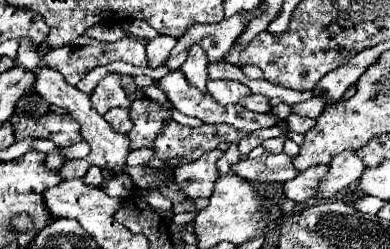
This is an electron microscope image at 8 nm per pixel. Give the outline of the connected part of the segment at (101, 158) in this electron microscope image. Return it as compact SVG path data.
M20 39L18 43L20 43L20 47L18 47L18 55L16 55L16 65L20 65L20 67L24 67L26 71L34 73L34 77L36 77L36 81L34 81L34 91L36 91L42 99L46 99L50 105L58 105L58 107L66 109L66 111L72 115L72 119L80 123L80 127L82 127L82 133L80 133L82 139L88 141L90 147L92 147L92 153L90 153L86 159L66 161L66 163L60 167L60 175L62 175L64 179L84 177L86 171L88 171L92 165L98 165L100 169L112 171L110 177L118 177L118 175L126 173L126 167L128 167L128 165L126 165L126 157L130 155L130 139L128 139L126 135L114 131L114 129L110 127L110 123L106 123L106 121L102 119L102 115L98 115L98 111L96 111L96 109L92 107L92 103L90 103L90 95L86 95L86 93L82 93L80 89L68 85L66 79L62 79L62 73L58 73L58 71L54 71L54 69L50 69L48 65L42 63L40 47L34 47L34 43L30 43L30 39Z

